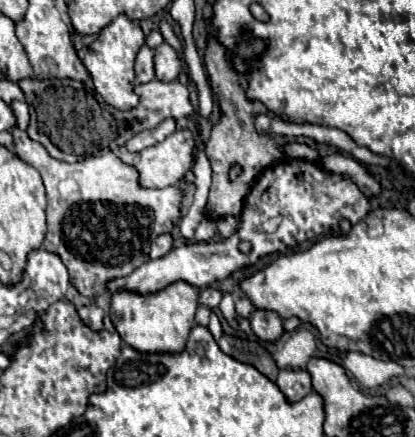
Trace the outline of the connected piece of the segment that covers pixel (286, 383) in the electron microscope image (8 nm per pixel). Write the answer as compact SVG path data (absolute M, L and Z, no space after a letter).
M279 370L279 378L275 384L289 402L297 402L313 390L311 376L305 370Z

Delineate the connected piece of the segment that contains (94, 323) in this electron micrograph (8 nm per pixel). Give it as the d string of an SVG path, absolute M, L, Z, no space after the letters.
M89 304L89 306L81 306L79 308L79 316L81 320L93 328L95 332L103 330L103 310L97 306L97 304Z

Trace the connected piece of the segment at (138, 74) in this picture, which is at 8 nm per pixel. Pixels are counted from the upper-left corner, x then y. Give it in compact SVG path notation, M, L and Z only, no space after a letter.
M143 46L135 60L135 84L145 84L155 78L153 72L153 50Z

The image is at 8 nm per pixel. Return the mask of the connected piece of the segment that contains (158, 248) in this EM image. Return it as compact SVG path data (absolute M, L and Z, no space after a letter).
M163 234L163 236L159 236L159 238L151 244L149 258L161 258L161 256L165 256L165 254L171 250L171 246L173 246L173 238L171 238L171 234Z

